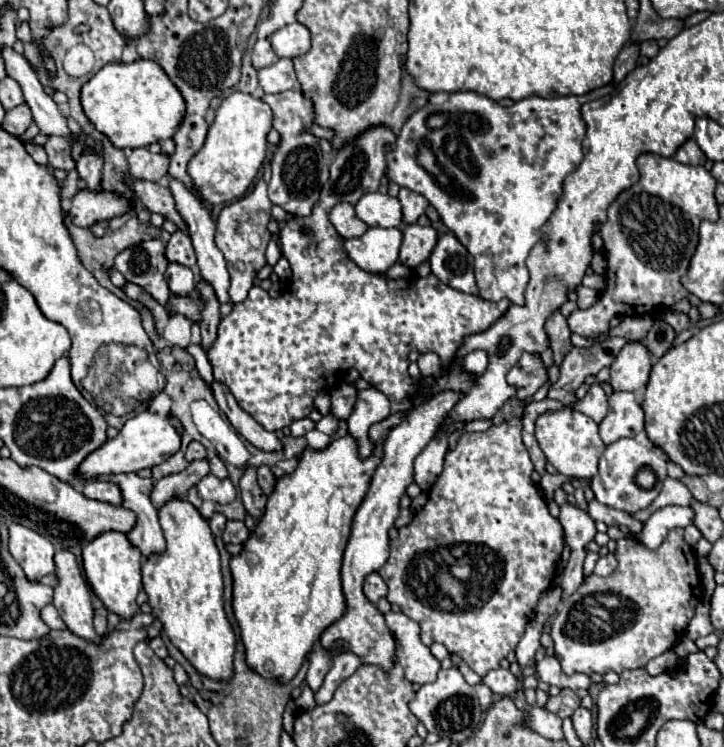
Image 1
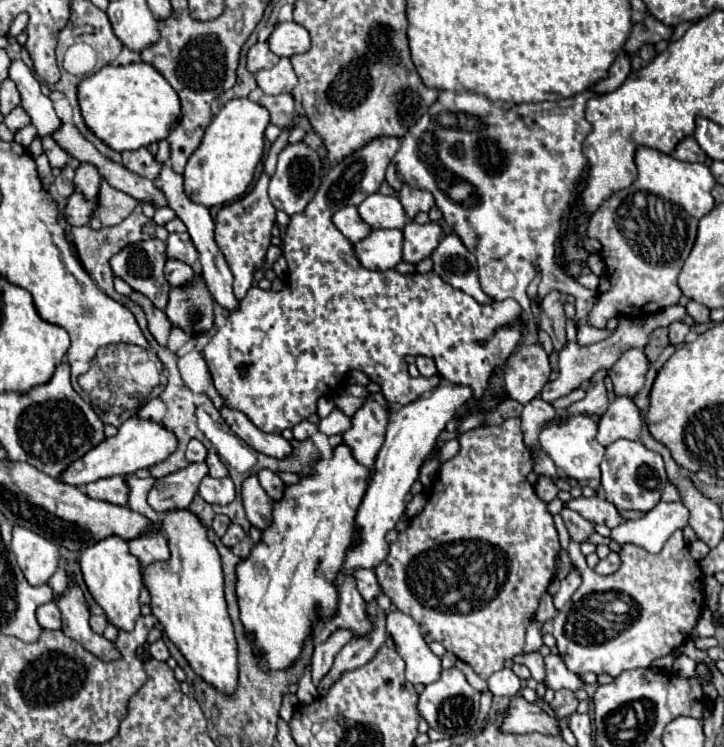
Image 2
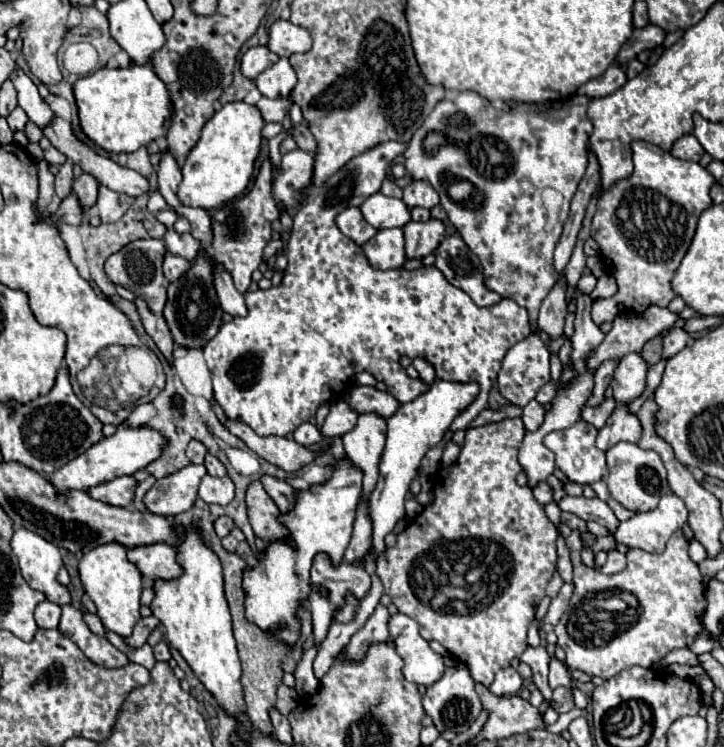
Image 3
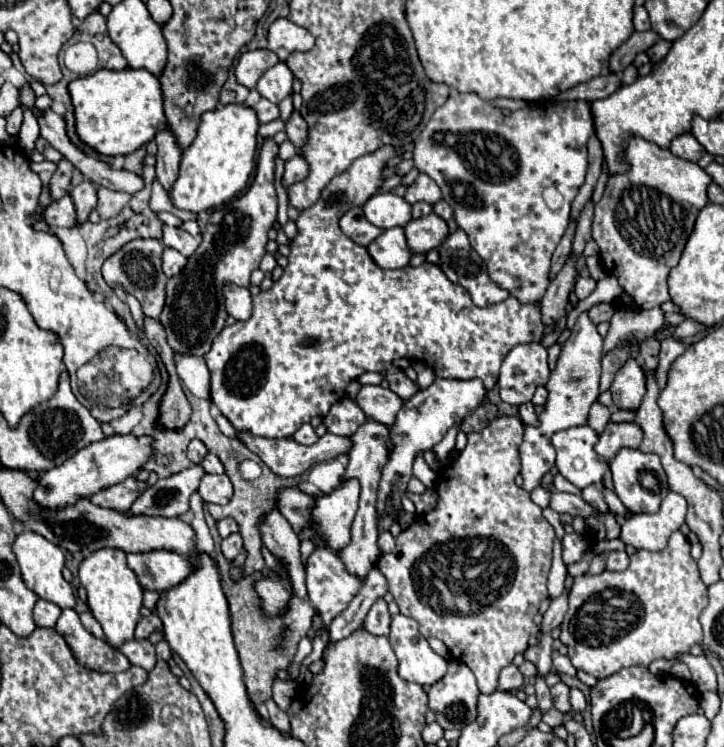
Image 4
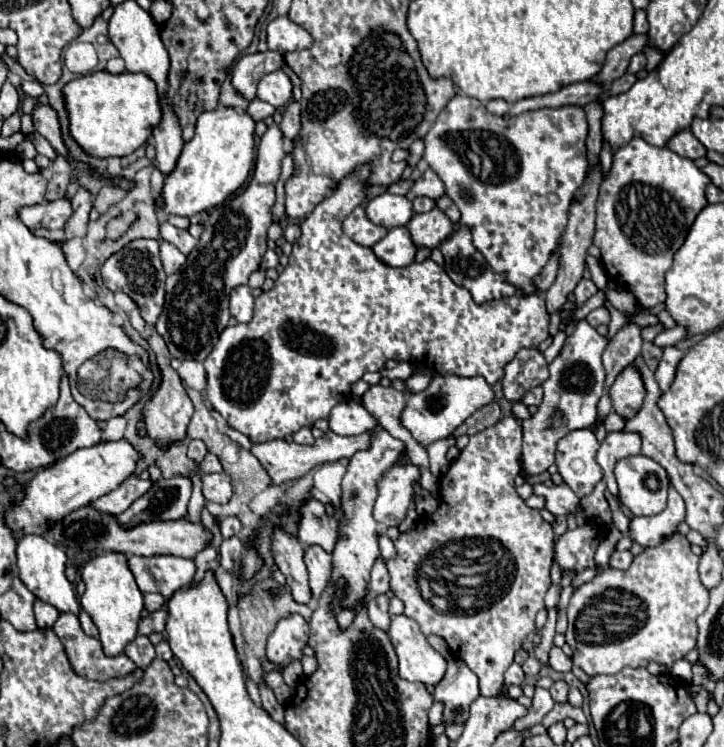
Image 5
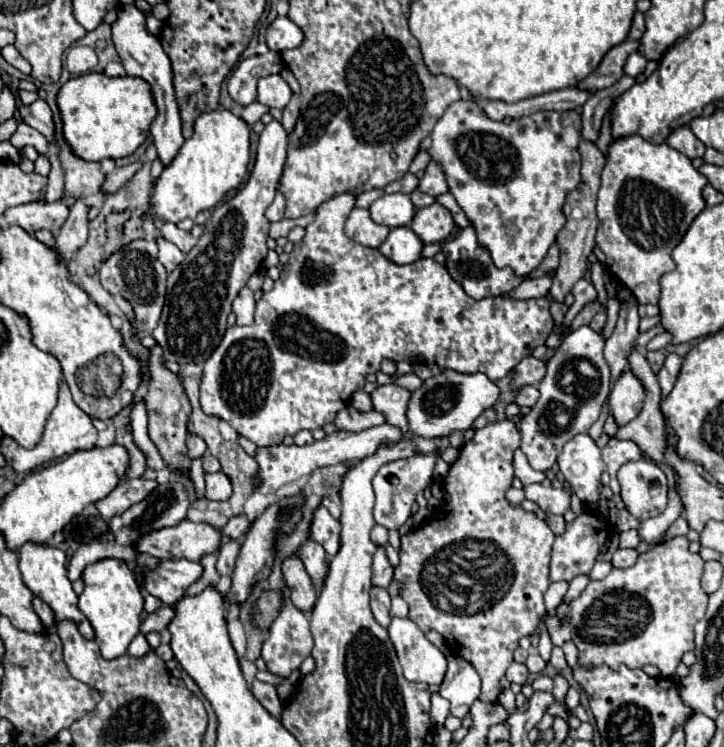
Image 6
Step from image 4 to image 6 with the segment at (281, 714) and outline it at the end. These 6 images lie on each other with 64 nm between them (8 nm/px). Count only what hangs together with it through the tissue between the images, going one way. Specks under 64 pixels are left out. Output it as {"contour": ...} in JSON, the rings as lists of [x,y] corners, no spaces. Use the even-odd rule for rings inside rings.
{"contour":[[[254,680],[252,684],[252,692],[254,696],[258,698],[258,702],[274,716],[274,718],[280,718],[280,712],[282,712],[282,704],[280,704],[280,698],[276,694],[276,688],[268,682],[258,682]]]}

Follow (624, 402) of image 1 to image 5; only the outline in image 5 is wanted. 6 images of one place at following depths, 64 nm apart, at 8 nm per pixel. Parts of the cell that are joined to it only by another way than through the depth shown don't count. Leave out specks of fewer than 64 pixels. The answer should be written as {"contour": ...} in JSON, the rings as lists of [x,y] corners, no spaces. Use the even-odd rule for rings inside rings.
{"contour":[[[610,432],[606,436],[606,440],[600,444],[598,450],[598,464],[604,470],[604,478],[608,482],[608,490],[616,496],[618,494],[618,486],[614,480],[614,466],[618,460],[628,458],[628,456],[636,456],[640,454],[640,436],[632,434],[632,432]]]}

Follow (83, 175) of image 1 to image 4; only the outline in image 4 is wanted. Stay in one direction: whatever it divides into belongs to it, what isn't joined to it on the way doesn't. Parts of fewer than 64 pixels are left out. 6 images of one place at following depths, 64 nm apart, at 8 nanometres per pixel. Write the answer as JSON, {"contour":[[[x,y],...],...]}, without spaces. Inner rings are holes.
{"contour":[[[84,180],[70,190],[70,198],[76,208],[76,226],[82,226],[88,220],[92,208],[96,208],[96,186],[90,180]]]}

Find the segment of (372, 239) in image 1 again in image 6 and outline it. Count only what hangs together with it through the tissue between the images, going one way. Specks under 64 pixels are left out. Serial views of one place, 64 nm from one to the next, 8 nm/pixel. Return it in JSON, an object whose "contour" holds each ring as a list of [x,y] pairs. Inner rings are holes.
{"contour":[[[400,226],[400,228],[390,230],[388,238],[382,242],[382,246],[378,250],[396,264],[412,264],[420,258],[422,248],[424,248],[424,244],[414,234],[412,228]]]}

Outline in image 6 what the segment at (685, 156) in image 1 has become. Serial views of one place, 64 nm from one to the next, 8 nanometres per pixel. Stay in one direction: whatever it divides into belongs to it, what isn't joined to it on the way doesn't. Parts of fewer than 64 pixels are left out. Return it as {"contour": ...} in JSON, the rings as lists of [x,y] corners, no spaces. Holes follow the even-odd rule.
{"contour":[[[690,126],[674,128],[666,142],[668,142],[672,148],[676,148],[678,152],[686,154],[688,158],[702,158],[702,156],[704,156],[704,148],[706,148],[706,146],[692,134]]]}

